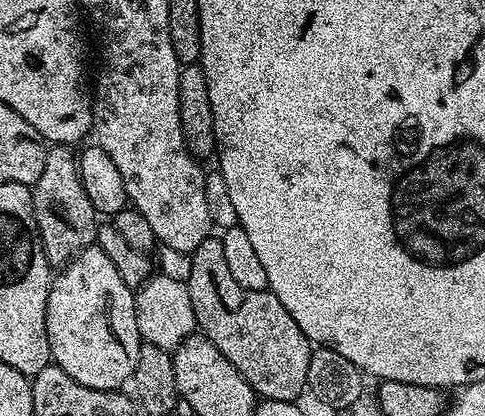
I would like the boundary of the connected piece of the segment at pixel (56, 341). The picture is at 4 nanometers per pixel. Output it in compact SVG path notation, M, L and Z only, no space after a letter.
M92 244L72 258L61 272L51 279L51 291L47 301L47 335L54 365L60 366L77 384L94 390L118 391L135 376L141 339L135 315L135 295L132 287L121 280L121 272L113 268L113 260Z

